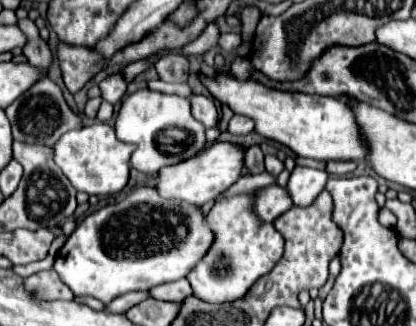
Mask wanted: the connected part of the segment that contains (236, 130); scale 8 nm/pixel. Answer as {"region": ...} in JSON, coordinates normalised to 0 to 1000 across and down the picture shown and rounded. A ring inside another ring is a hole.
{"region":[[[563,353],[548,377],[548,402],[563,414],[596,414],[611,402],[611,371],[587,353]]]}

